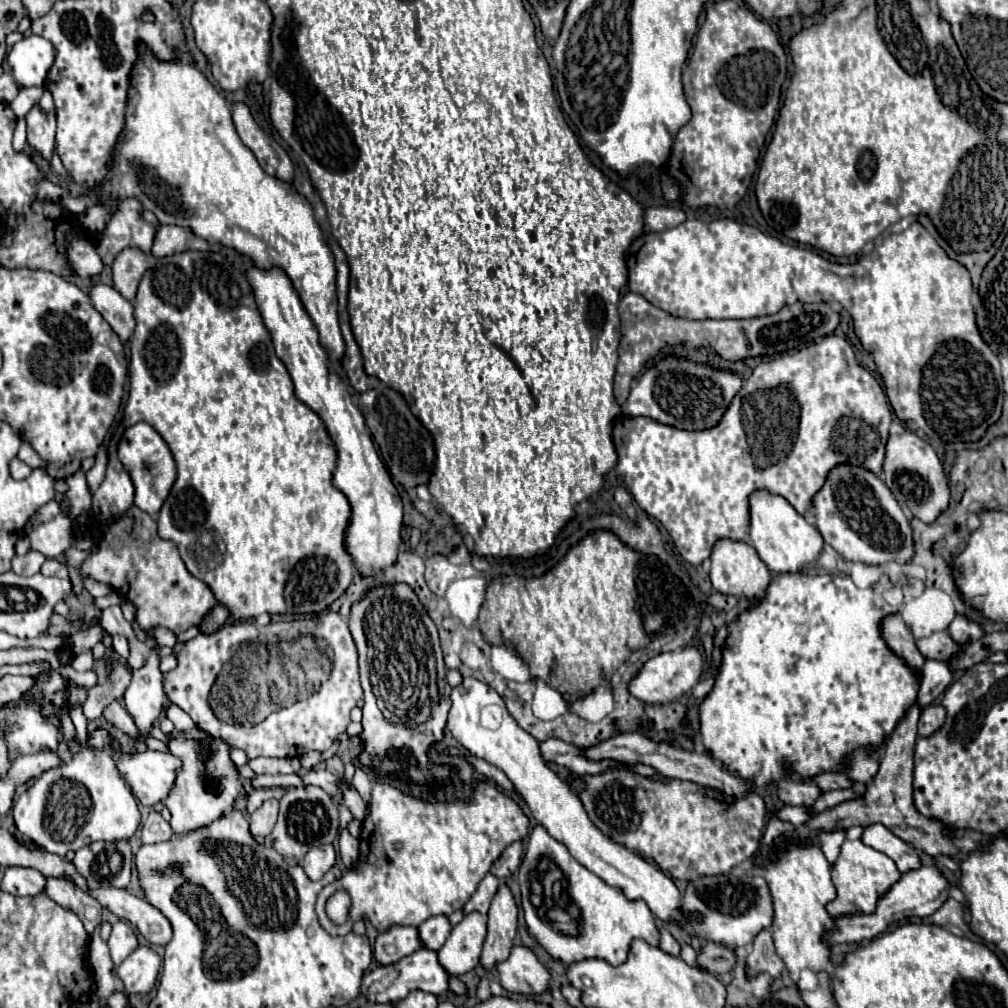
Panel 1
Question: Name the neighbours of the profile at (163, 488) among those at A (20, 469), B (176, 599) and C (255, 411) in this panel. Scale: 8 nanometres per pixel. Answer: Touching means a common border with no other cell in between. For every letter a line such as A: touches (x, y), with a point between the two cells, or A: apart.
A: apart
B: touches (144, 511)
C: touches (171, 453)

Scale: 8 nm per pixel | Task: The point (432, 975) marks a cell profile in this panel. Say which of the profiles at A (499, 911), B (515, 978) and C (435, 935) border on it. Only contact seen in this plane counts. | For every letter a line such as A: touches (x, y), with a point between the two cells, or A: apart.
A: apart
B: apart
C: touches (430, 948)

